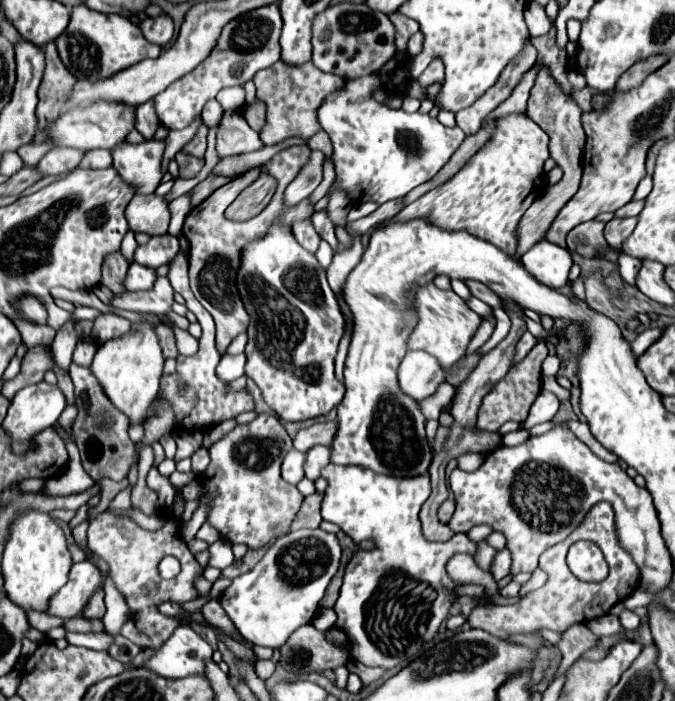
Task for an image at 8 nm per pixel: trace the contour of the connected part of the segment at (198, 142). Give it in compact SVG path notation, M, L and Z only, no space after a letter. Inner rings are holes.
M202 124L202 126L198 128L198 132L194 134L194 138L182 148L182 152L192 154L192 156L198 156L198 158L204 158L204 150L206 150L206 132L208 132L208 128Z

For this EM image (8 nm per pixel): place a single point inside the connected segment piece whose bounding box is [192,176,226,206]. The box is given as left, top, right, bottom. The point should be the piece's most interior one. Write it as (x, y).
(204, 189)

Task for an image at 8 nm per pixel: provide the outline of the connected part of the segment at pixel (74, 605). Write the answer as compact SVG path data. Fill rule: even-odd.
M76 562L70 568L68 582L62 586L48 602L48 614L60 618L72 618L82 614L84 604L88 602L94 588L100 584L98 568L90 562Z

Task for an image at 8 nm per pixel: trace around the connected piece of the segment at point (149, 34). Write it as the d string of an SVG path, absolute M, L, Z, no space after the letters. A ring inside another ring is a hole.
M168 14L156 16L156 18L146 18L140 22L140 30L144 32L144 38L152 44L164 46L172 40L174 36L174 22Z

